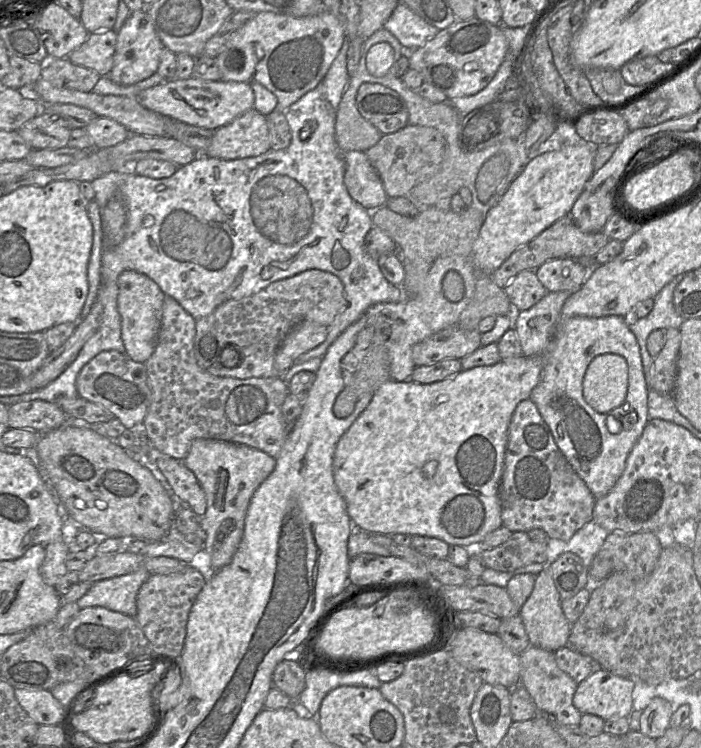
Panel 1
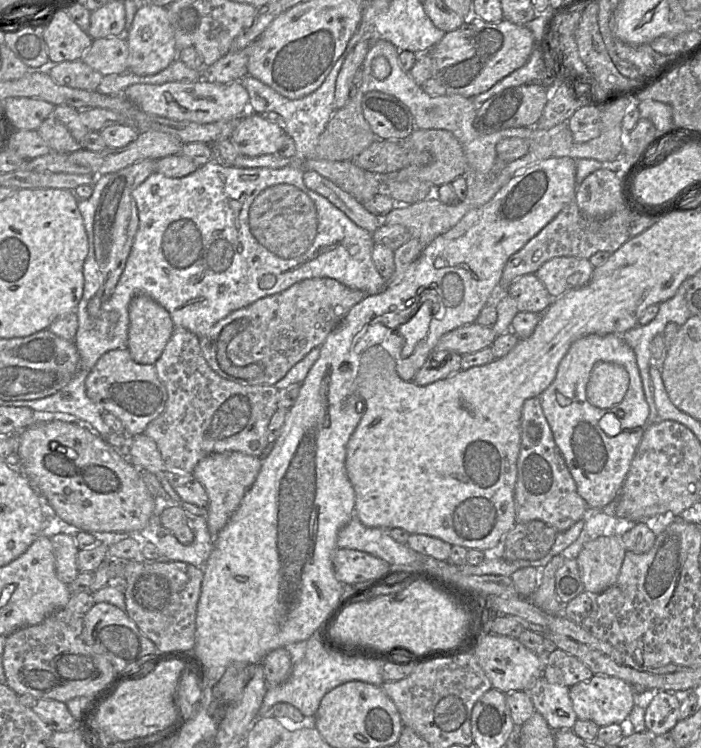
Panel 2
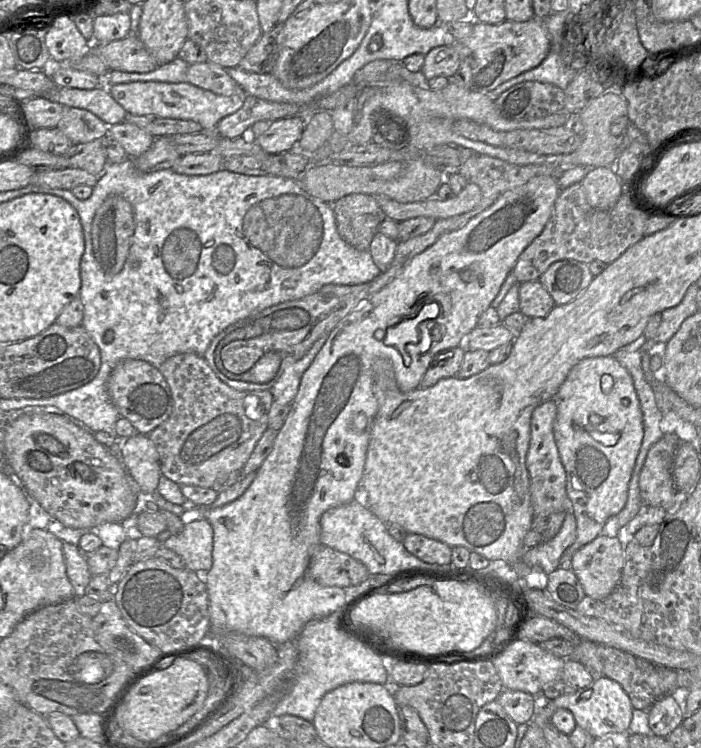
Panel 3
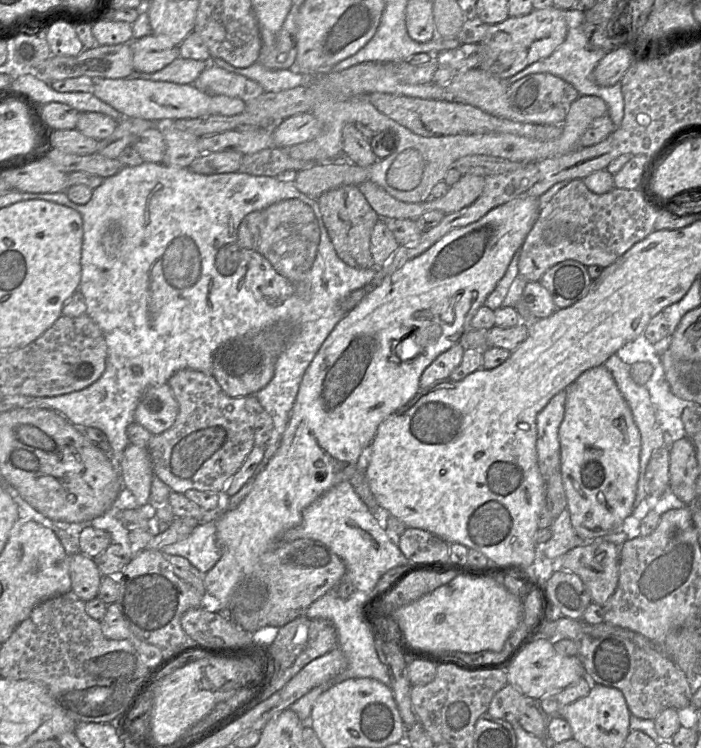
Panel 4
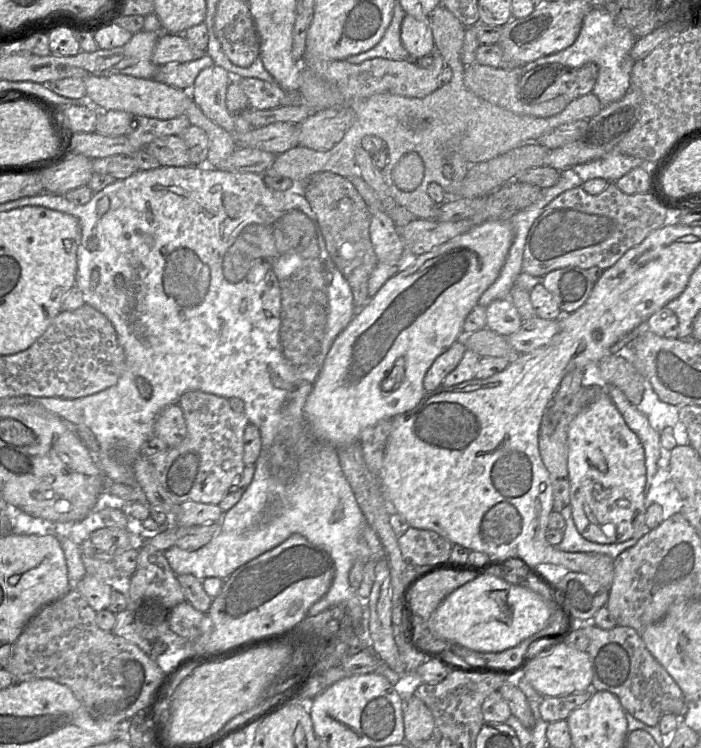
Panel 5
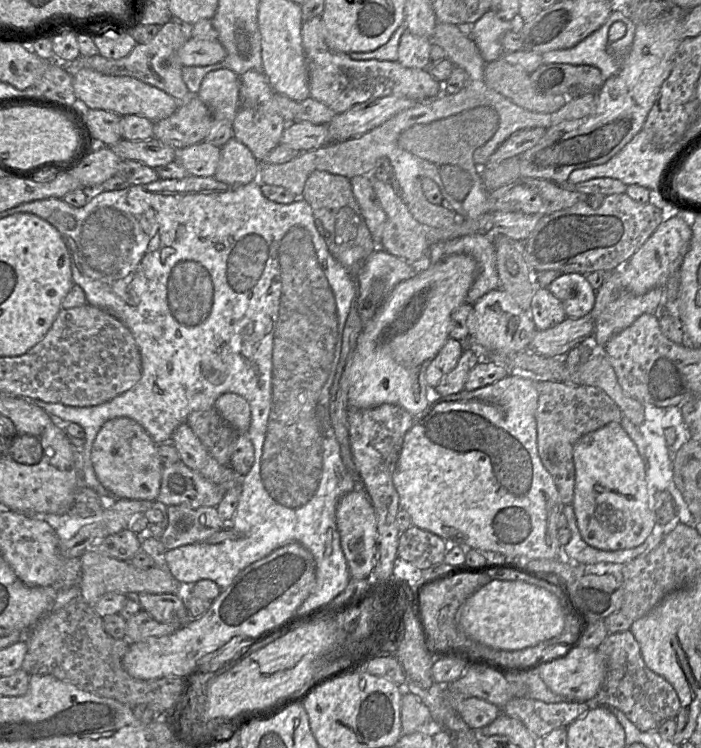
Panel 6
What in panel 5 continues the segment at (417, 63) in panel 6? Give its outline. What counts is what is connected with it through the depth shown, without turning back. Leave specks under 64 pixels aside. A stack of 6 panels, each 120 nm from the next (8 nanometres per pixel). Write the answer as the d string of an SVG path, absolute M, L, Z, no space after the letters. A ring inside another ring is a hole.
M406 15L401 26L401 42L411 59L415 61L431 55L435 49L435 42L430 19L417 19Z

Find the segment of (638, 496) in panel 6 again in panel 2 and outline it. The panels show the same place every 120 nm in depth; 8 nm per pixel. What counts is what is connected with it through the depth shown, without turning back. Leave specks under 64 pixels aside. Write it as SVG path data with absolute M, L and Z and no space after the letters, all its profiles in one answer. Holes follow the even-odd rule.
M589 335L575 341L560 361L552 383L538 396L554 441L576 483L577 492L590 511L602 510L618 497L648 426L649 407L636 357L621 336ZM598 362L620 365L629 376L629 386L623 400L607 409L593 406L586 396L591 371ZM608 413L615 414L621 423L621 432L613 437L608 436L601 427L601 420Z

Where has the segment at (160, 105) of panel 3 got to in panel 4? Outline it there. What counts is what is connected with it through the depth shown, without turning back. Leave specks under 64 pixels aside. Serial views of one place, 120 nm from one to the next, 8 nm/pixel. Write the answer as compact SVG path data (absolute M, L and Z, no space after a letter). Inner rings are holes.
M92 78L93 94L106 102L124 117L148 120L195 119L221 115L234 116L245 110L245 102L226 95L209 94L194 84L178 84L140 78Z

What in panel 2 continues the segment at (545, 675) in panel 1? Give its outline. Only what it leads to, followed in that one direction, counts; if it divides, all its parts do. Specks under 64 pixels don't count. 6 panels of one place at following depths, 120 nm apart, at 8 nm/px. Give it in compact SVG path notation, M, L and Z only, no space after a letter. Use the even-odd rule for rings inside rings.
M539 677L529 689L535 711L540 713L553 731L571 730L577 720L569 697L569 688L551 684Z

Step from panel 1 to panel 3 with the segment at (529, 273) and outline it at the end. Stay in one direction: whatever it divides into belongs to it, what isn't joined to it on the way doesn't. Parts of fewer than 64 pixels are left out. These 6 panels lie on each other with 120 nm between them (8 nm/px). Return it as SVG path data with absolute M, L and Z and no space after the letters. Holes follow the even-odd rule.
M538 280L520 283L518 293L519 311L528 320L545 317L555 306L554 300Z

